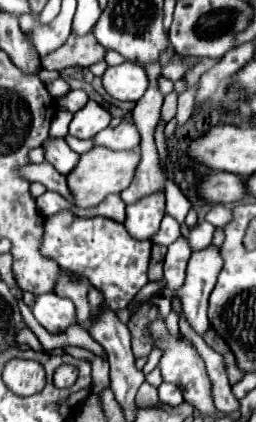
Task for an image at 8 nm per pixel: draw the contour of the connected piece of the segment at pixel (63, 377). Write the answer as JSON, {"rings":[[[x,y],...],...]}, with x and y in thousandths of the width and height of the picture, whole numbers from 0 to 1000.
{"rings":[[[234,867],[234,877],[219,877],[211,886],[211,910],[227,919],[273,919],[305,896],[305,877],[289,867]]]}

